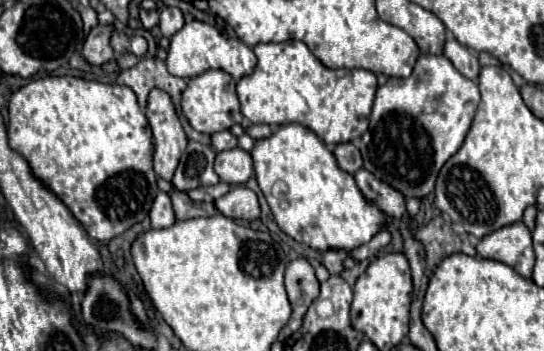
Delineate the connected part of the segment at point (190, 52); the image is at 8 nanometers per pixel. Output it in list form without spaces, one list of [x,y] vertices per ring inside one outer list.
[[[190,21],[178,33],[172,35],[166,65],[174,77],[190,79],[190,77],[202,75],[208,69],[222,69],[238,81],[240,77],[250,75],[254,71],[256,59],[254,59],[252,49],[248,45],[244,45],[240,39],[224,37],[214,25],[208,25],[204,21]]]

